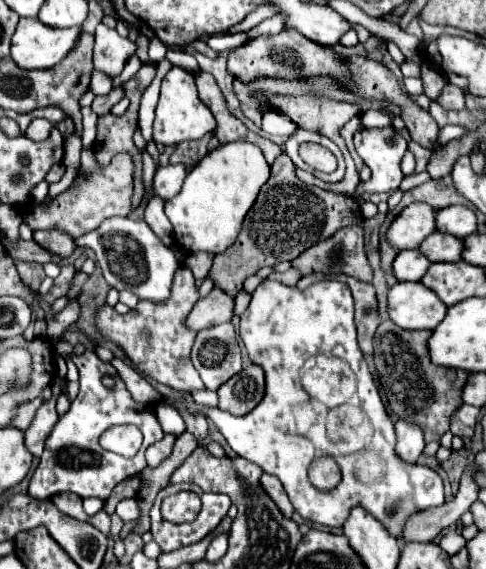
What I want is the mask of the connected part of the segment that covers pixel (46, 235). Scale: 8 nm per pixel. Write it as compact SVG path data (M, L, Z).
M58 229L34 231L34 241L38 241L38 245L42 245L44 249L50 249L52 253L58 253L62 257L72 255L72 251L76 249L74 237L64 231L58 231Z

